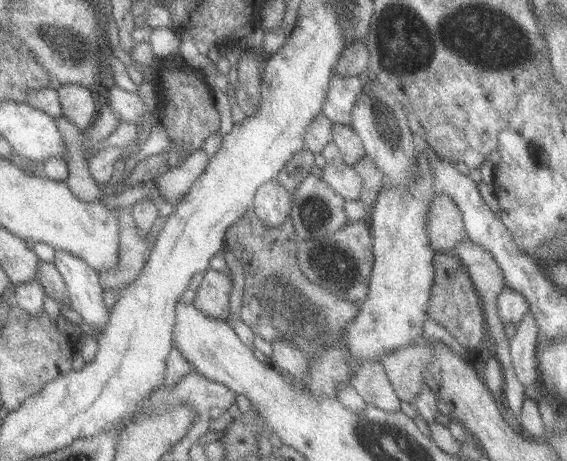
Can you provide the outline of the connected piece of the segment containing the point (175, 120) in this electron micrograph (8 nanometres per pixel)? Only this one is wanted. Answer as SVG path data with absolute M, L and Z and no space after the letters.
M180 55L164 60L160 64L158 78L155 78L154 87L157 91L157 121L167 133L169 145L164 151L170 156L180 153L179 159L184 160L190 153L203 146L203 141L222 126L218 112L212 103L212 94L205 82L203 73L185 63Z

